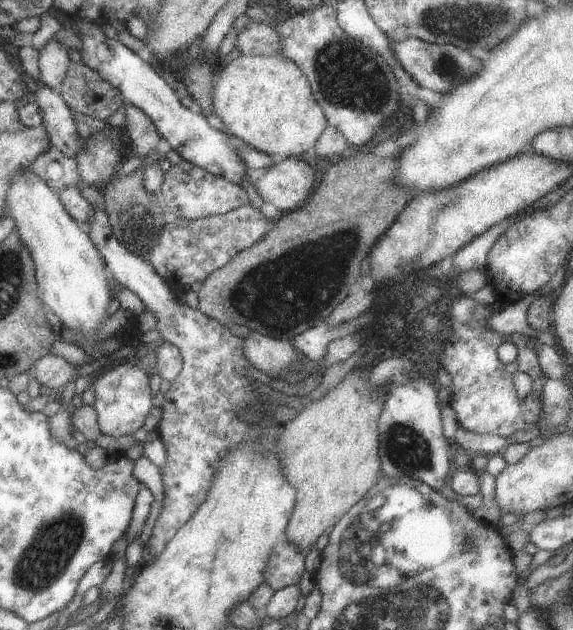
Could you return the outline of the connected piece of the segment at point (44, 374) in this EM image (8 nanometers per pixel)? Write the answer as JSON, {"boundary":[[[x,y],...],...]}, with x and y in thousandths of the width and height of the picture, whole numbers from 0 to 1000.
{"boundary":[[[82,563],[58,575],[51,587],[58,590],[52,600],[61,602],[68,613],[82,613],[82,616],[105,621],[117,606],[129,603],[138,581],[120,578],[106,565]]]}

